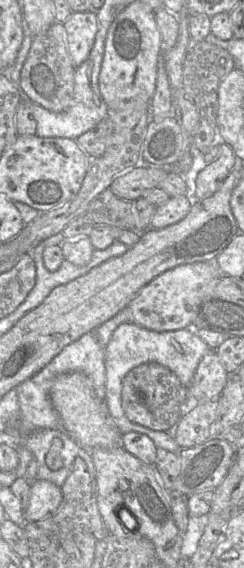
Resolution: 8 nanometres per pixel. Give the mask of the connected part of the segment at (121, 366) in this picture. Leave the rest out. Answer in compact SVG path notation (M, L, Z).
M133 322L119 325L105 346L106 382L104 402L121 434L128 432L145 434L154 442L160 451L179 452L180 447L171 432L154 431L135 424L127 418L121 401L122 382L128 372L133 368L144 363L155 362L170 369L178 377L182 385L188 388L199 362L211 350L213 349L199 336L195 335L191 329L185 328L174 331L156 332L143 328Z

